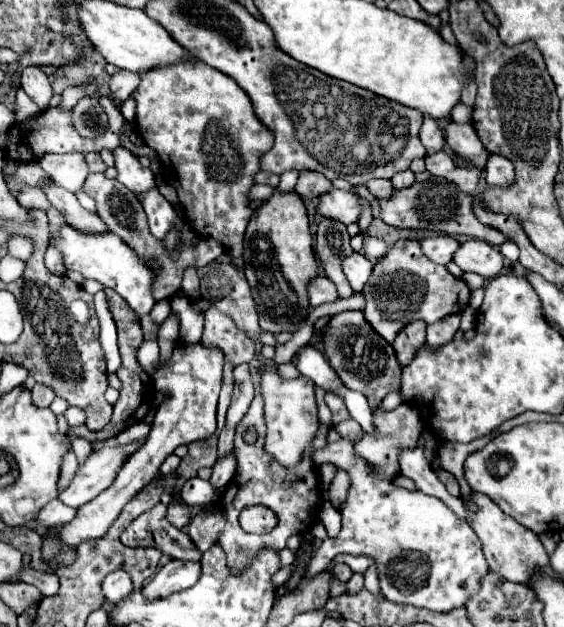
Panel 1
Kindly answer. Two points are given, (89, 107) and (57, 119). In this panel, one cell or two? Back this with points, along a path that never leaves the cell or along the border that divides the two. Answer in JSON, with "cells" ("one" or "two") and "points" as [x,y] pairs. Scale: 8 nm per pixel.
{"cells":"two","points":[[71,110],[71,120],[76,131],[84,137],[97,138],[105,133],[109,127],[108,114],[99,102],[101,96]]}

